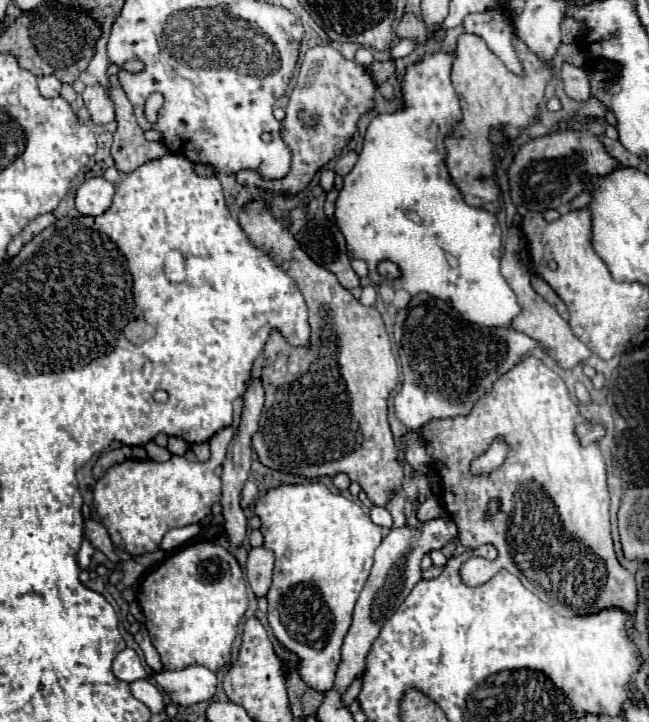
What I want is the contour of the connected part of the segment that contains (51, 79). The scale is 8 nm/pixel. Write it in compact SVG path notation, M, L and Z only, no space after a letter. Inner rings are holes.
M42 76L38 80L38 86L40 86L40 94L44 98L54 98L54 96L58 96L62 84L60 84L60 80L56 76Z

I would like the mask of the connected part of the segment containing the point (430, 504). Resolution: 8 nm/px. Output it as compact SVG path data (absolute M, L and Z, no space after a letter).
M428 496L428 498L418 506L416 516L418 516L420 522L426 522L426 520L430 520L430 518L440 516L442 512L444 512L444 504L442 504L442 500L440 500L438 496Z

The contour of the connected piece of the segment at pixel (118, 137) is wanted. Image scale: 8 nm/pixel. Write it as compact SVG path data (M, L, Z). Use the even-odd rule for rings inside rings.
M116 66L108 68L110 82L112 82L110 96L116 104L116 122L118 122L118 130L114 134L114 144L112 144L112 156L116 160L118 170L132 172L144 162L164 156L166 148L160 142L148 142L144 138L144 132L136 122L132 104L128 102L126 94L120 90L116 72L118 72Z

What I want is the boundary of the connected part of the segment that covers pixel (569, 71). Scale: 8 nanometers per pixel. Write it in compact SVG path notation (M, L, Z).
M564 64L562 66L562 82L564 90L570 98L576 102L586 102L590 98L590 84L588 84L588 74L584 68Z

